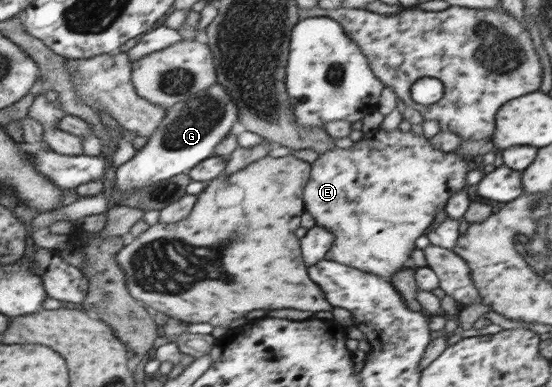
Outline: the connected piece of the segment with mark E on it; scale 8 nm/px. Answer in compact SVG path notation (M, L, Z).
M380 128L364 134L360 140L357 140L350 148L337 148L327 150L324 154L320 154L317 160L311 164L310 180L306 183L303 199L305 202L305 212L312 214L315 220L315 224L323 226L329 231L332 231L335 239L333 247L326 253L325 259L329 261L339 262L340 264L351 266L352 268L361 270L362 272L377 274L382 278L388 280L398 269L404 267L410 267L413 271L417 270L410 255L416 248L414 241L419 236L424 235L424 230L429 225L433 224L436 213L441 209L444 209L451 196L462 189L467 189L467 182L465 176L467 172L473 167L472 160L464 158L453 152L446 153L439 149L434 149L430 145L429 139L422 136L415 135L411 130L407 133L396 130L381 130Z

